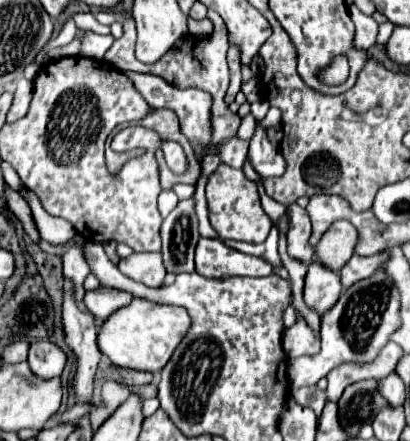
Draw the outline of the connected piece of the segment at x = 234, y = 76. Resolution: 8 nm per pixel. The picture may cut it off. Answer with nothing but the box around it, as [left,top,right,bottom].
[225,46,241,104]

